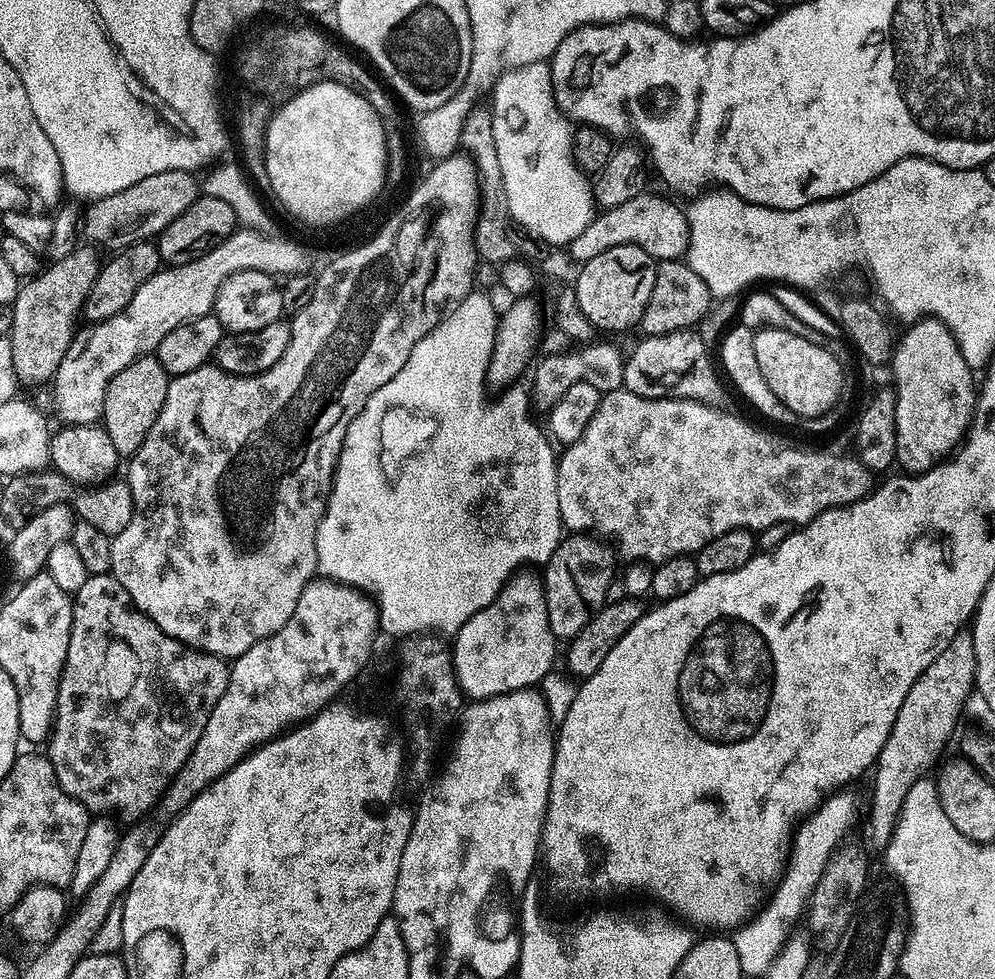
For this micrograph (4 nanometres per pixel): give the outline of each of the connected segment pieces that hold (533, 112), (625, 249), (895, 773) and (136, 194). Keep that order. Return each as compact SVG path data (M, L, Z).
M530 62L528 66L518 66L502 74L490 93L490 99L495 145L498 158L503 160L505 190L509 199L511 219L523 231L541 240L545 246L569 245L578 234L582 234L590 226L598 212L598 205L593 181L572 161L574 124L556 105L556 95L552 89L551 63Z
M618 245L581 263L574 287L584 314L601 333L636 328L654 290L657 261L636 245Z
M961 630L956 633L951 644L944 645L938 658L916 679L914 686L910 686L910 694L906 694L906 702L902 702L902 710L898 710L898 718L894 722L892 733L888 735L886 746L882 746L880 757L876 759L876 778L870 787L870 794L876 797L870 804L875 809L868 838L871 850L884 846L884 841L892 830L896 807L904 805L910 786L925 779L929 775L928 771L935 766L944 743L959 726L960 715L968 704L968 695L973 695L975 686L976 658L972 633Z
M182 170L162 171L159 174L152 174L144 178L141 182L136 182L134 186L127 187L126 190L118 191L116 194L100 197L99 200L89 203L85 208L86 212L80 218L80 234L87 239L87 243L102 247L119 250L127 248L136 243L143 243L145 240L153 239L164 232L166 226L182 214L196 200L200 194L200 186L197 177L193 173Z

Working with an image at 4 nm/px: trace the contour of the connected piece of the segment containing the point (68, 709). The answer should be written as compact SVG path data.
M103 572L97 576L91 574L82 585L82 590L74 594L72 601L72 625L70 626L70 646L66 650L66 662L58 682L56 695L56 716L52 719L52 734L46 741L46 755L54 766L57 782L90 814L112 814L117 812L128 822L140 822L152 807L159 805L164 799L168 785L182 770L184 763L190 758L196 743L202 738L202 730L206 730L206 722L218 706L218 698L226 694L228 685L229 665L221 657L212 656L209 652L199 652L197 648L190 648L187 644L178 642L167 636L159 626L146 614L142 614L132 604L130 594L126 594L124 587L111 574Z

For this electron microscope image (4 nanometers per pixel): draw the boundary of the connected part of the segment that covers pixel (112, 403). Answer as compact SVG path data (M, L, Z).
M149 354L136 359L111 380L106 390L106 400L103 402L101 421L114 450L118 451L122 458L130 458L145 441L146 434L165 401L169 379L168 373L155 355Z

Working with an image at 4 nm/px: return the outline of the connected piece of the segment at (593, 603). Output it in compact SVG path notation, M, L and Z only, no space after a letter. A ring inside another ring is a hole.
M572 534L561 539L548 563L543 565L546 614L550 618L550 630L557 641L572 641L582 626L589 624L604 607L606 590L614 580L612 556L613 549L607 543L588 534Z

